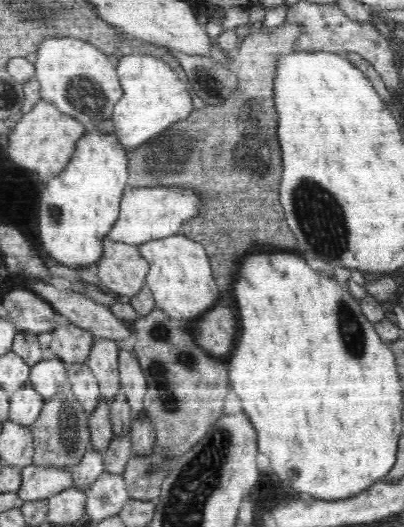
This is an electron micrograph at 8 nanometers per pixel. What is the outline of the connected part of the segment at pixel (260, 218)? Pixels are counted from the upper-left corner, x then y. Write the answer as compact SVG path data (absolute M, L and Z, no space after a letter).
M284 21L279 26L269 30L262 30L259 24L251 28L245 40L240 41L238 47L232 52L228 52L229 65L228 68L238 79L238 87L233 90L233 95L225 105L217 105L214 108L205 107L201 110L191 112L187 120L175 121L170 127L155 135L151 140L137 145L135 148L128 150L128 188L154 188L154 186L186 186L186 188L197 188L199 193L205 193L205 212L197 218L193 218L191 222L185 222L186 226L183 234L190 239L201 243L201 246L206 250L208 259L212 264L213 278L218 284L221 292L230 292L235 287L237 274L241 264L245 264L251 256L255 254L289 254L300 255L301 249L297 248L297 239L293 231L289 228L288 220L285 218L285 211L282 209L281 199L278 197L281 178L282 178L282 152L281 141L278 139L278 115L277 115L277 97L276 97L276 76L278 75L278 64L280 59L287 57L289 52L293 52L295 48L295 40L297 36L301 36L300 28L296 24L286 24Z

